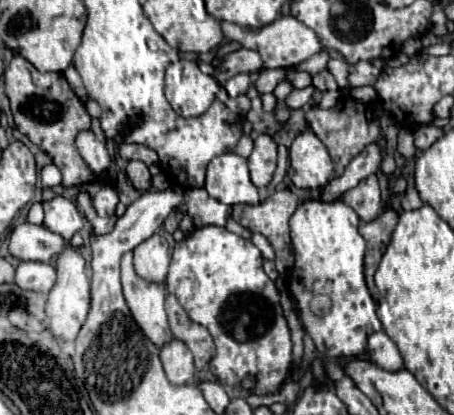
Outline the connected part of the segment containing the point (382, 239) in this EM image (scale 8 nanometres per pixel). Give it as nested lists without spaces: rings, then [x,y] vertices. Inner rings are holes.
[[[386,209],[376,217],[374,221],[360,225],[360,235],[366,241],[366,257],[364,257],[364,275],[370,289],[370,295],[374,301],[378,301],[378,289],[374,285],[374,273],[378,269],[378,263],[386,251],[386,245],[390,243],[390,235],[398,223],[398,213],[394,209]]]

